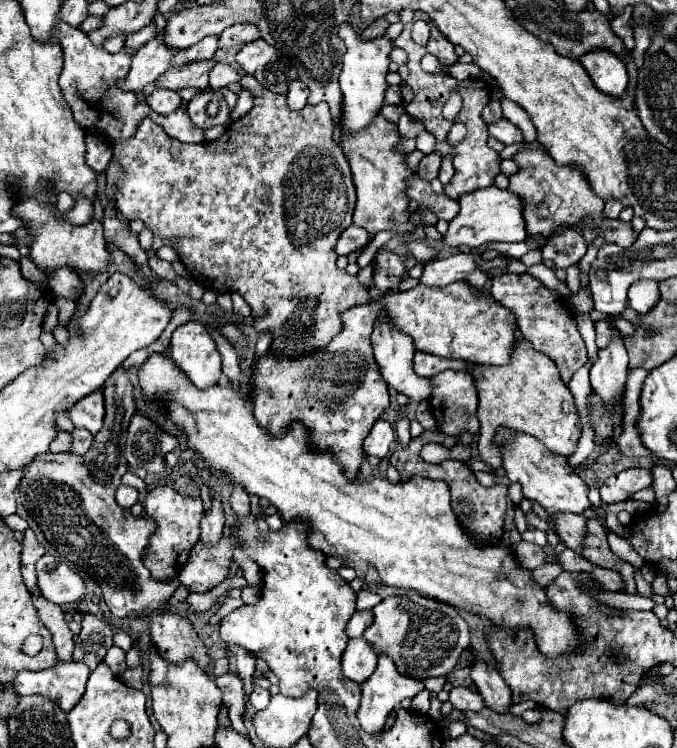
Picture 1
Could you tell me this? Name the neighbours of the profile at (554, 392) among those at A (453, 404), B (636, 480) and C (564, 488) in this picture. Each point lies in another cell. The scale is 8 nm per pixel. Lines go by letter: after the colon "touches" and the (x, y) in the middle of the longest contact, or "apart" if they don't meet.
A: touches (478, 403)
B: apart
C: touches (527, 434)

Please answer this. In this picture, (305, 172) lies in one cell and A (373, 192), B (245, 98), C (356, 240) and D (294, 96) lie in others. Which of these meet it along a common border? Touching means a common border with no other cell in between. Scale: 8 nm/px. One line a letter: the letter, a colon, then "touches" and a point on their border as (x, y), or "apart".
A: touches (352, 178)
B: touches (250, 108)
C: touches (338, 238)
D: touches (293, 109)

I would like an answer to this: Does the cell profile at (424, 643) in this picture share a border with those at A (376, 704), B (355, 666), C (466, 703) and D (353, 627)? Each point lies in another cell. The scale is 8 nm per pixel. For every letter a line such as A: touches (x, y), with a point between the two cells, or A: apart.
A: touches (398, 668)
B: touches (370, 644)
C: apart
D: touches (372, 622)

